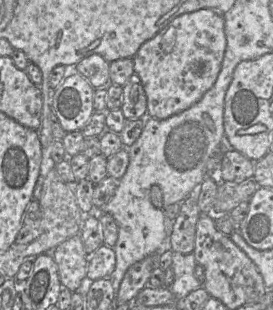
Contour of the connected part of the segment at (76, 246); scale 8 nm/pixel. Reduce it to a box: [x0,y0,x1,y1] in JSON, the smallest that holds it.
[51,235,93,292]

